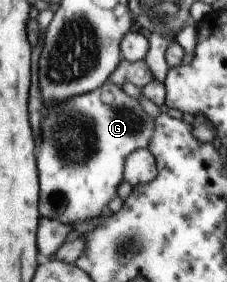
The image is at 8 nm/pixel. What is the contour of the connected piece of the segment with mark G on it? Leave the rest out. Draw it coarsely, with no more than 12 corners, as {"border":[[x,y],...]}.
{"border":[[116,84],[45,110],[39,212],[101,216],[154,120]]}

